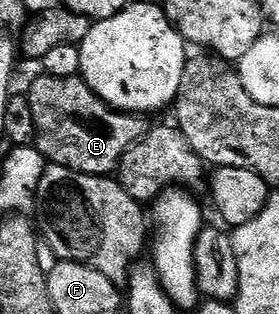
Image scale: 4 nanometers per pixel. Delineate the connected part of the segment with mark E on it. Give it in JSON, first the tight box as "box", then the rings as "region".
{"box":[27,75,147,177],"region":[[[38,75],[30,83],[27,96],[35,114],[35,148],[49,165],[96,177],[113,175],[118,172],[126,151],[147,134],[144,116],[110,109],[80,76],[59,79]]]}

